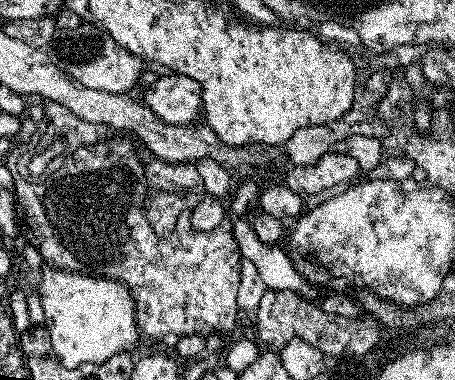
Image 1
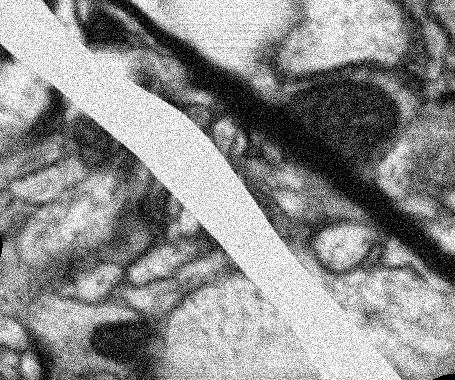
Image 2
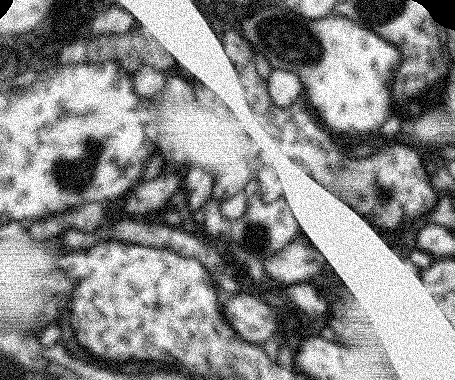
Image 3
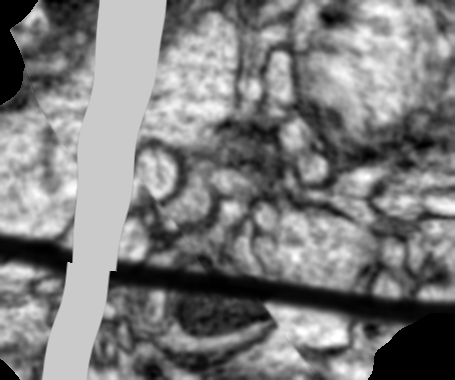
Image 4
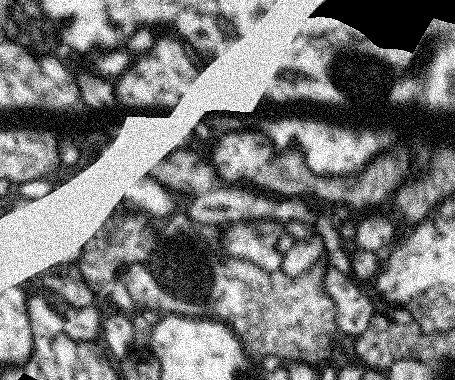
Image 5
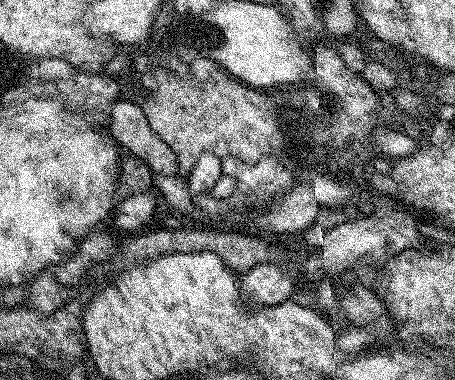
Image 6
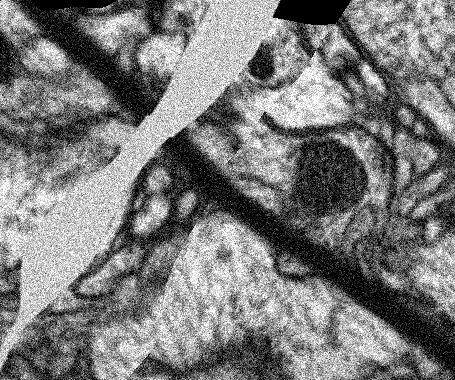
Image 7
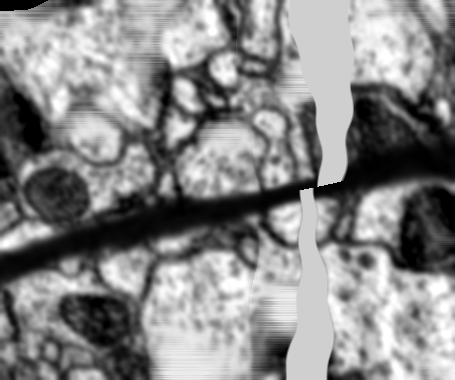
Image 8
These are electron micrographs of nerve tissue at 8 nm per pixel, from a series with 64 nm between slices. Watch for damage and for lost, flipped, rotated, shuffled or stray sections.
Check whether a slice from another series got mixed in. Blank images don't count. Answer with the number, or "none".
none

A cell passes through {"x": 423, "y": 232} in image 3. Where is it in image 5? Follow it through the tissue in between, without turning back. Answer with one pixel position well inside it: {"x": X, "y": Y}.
{"x": 39, "y": 190}

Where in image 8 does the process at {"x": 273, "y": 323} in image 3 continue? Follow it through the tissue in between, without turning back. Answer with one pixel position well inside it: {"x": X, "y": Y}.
{"x": 295, "y": 219}

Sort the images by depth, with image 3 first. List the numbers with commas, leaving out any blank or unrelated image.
3, 6, 5, 7, 1, 4, 2, 8

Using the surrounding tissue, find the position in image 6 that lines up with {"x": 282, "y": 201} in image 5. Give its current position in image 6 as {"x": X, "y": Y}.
{"x": 236, "y": 226}

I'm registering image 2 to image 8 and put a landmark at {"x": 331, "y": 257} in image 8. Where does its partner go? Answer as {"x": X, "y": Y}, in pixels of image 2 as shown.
{"x": 359, "y": 281}

